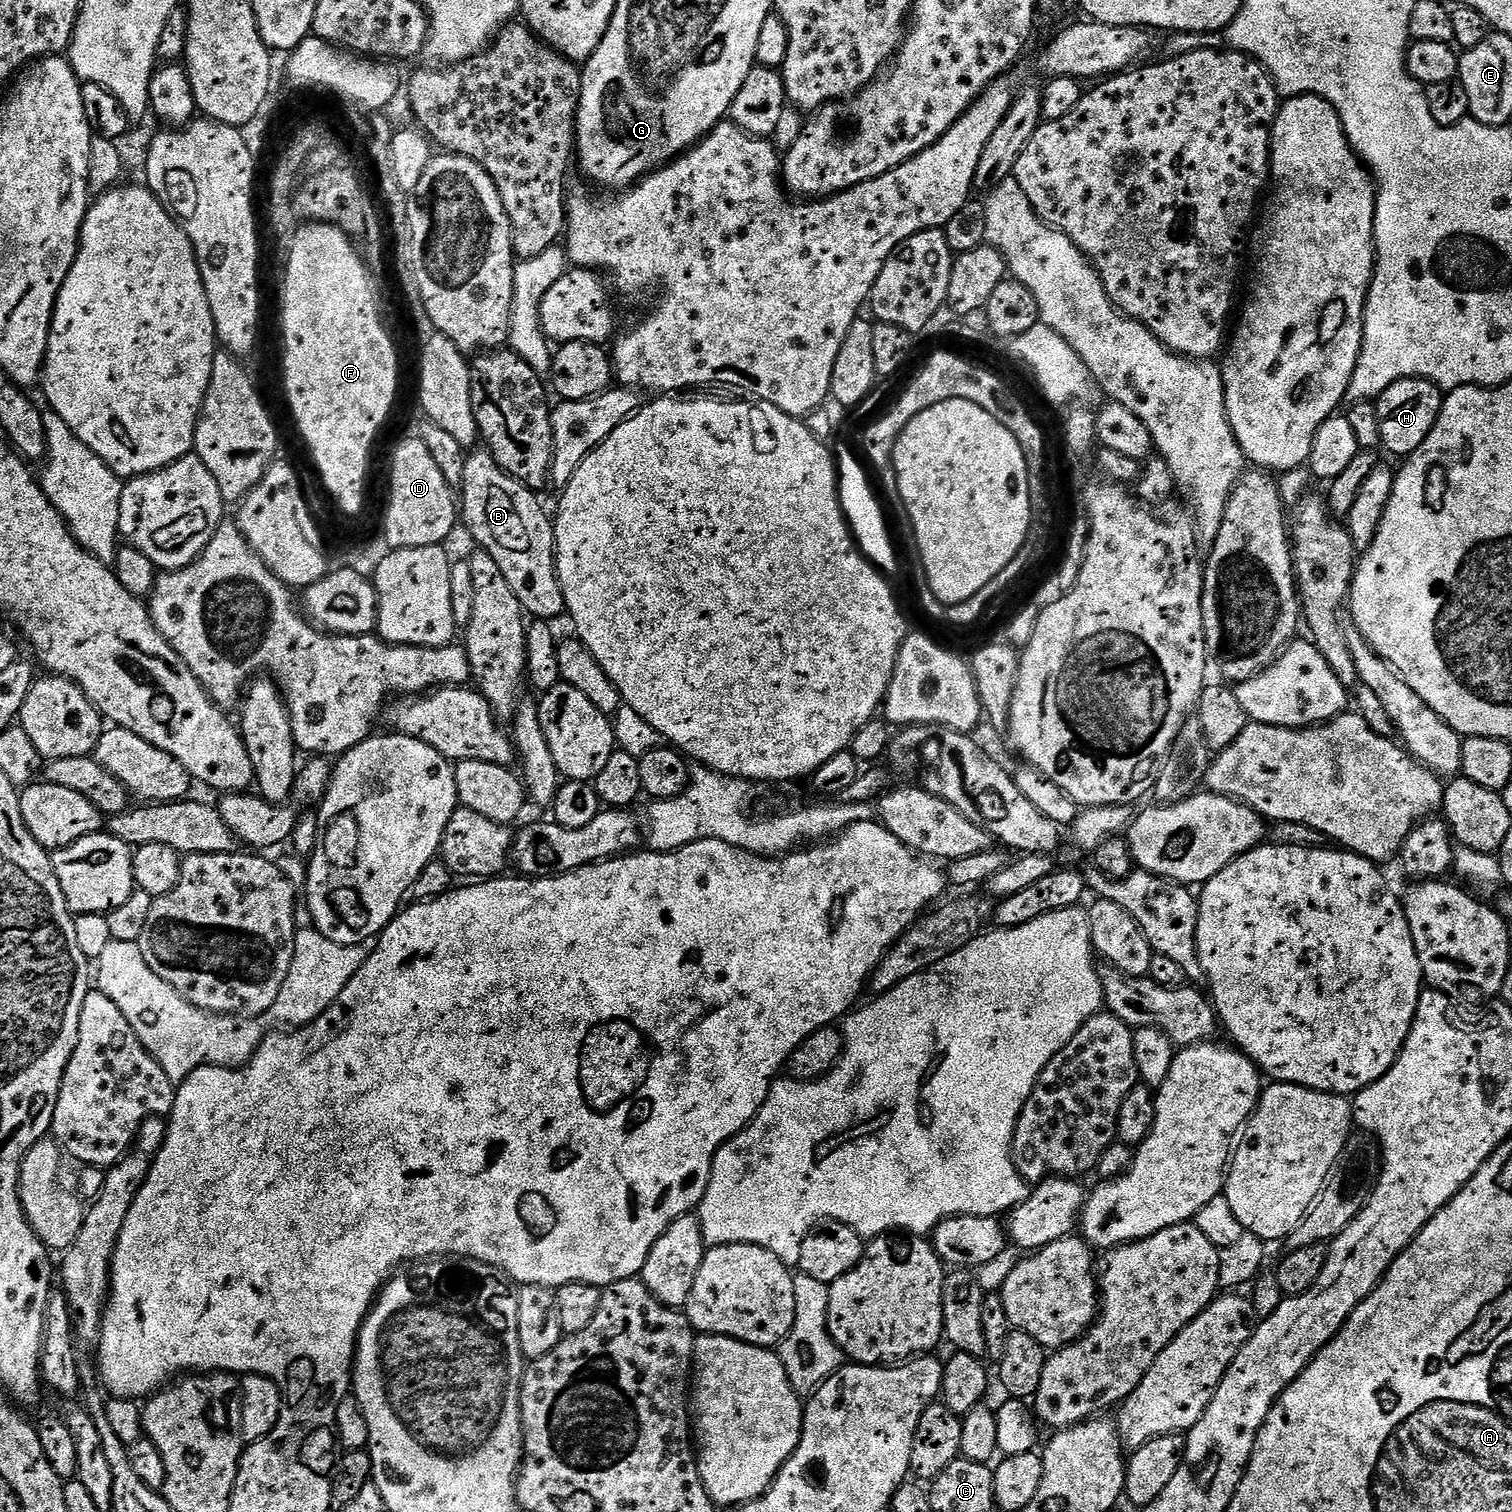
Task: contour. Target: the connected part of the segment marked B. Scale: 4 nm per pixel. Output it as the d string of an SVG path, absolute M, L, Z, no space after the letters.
M472 450L467 453L464 461L462 477L462 524L468 527L468 532L477 540L479 547L498 562L498 570L510 582L510 590L514 590L514 598L524 607L529 617L538 620L555 621L555 616L564 616L564 595L559 578L556 577L556 534L553 521L544 513L540 500L533 489L518 482L498 462L494 462L492 453L487 450Z

